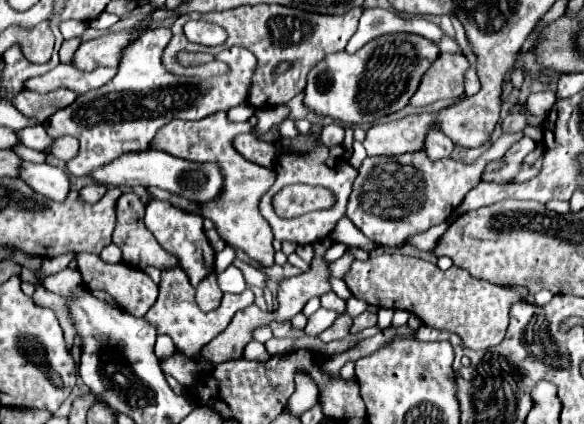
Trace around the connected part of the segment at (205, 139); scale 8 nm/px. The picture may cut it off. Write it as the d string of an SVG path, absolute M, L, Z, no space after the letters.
M226 112L210 114L202 120L174 118L172 122L164 124L156 132L150 148L160 150L160 152L168 152L176 158L190 160L190 162L214 162L214 164L218 164L218 168L222 170L222 176L224 176L222 192L210 202L202 202L198 206L196 214L202 218L210 218L216 224L220 238L226 240L230 246L244 250L252 260L260 262L262 266L272 266L275 254L275 250L272 248L274 238L272 238L270 224L258 212L258 202L274 184L276 178L272 178L272 176L276 172L273 168L248 162L242 154L238 154L238 150L232 144L234 136L238 136L242 132L250 132L250 128L252 128L250 122L230 122L226 118Z

